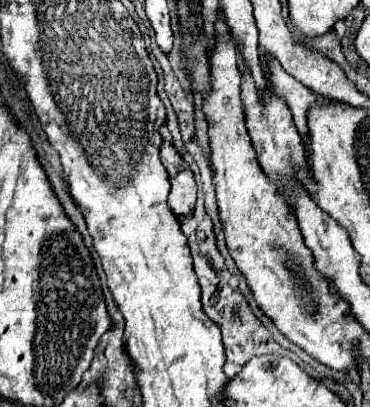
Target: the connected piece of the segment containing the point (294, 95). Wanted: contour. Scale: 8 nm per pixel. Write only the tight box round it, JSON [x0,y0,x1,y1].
[264,53,332,141]

